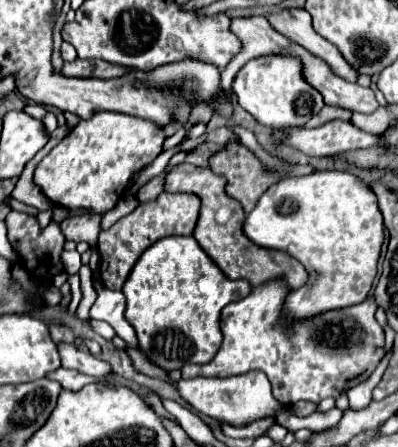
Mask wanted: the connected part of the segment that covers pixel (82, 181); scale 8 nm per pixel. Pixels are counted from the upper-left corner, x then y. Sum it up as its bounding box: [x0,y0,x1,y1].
[34,112,164,214]

